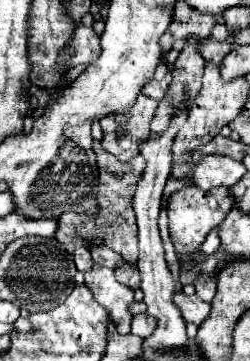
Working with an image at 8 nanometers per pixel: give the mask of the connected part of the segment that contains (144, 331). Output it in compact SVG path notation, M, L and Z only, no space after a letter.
M142 313L142 315L136 315L132 319L132 333L134 335L140 335L142 339L146 339L148 335L152 335L156 329L156 319L148 313Z

